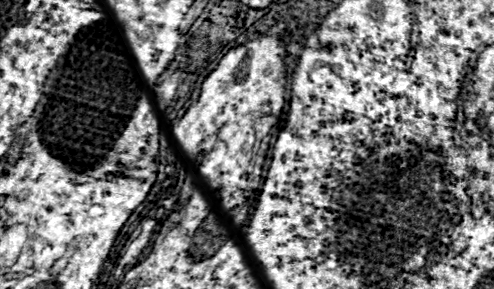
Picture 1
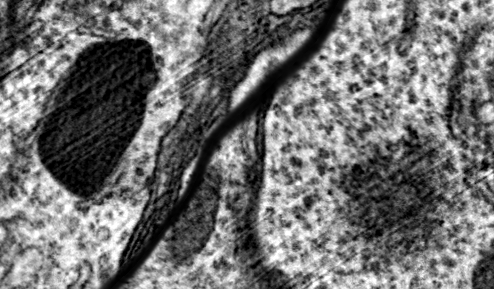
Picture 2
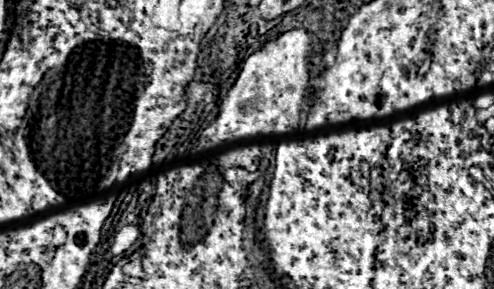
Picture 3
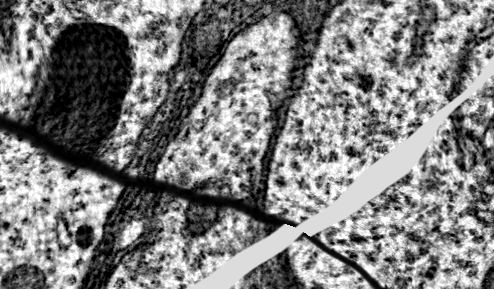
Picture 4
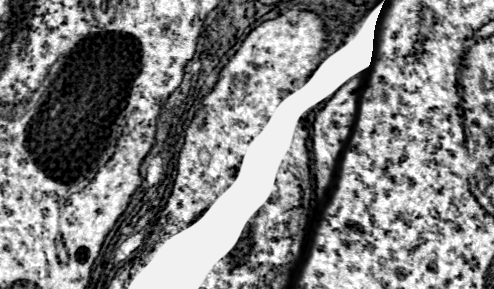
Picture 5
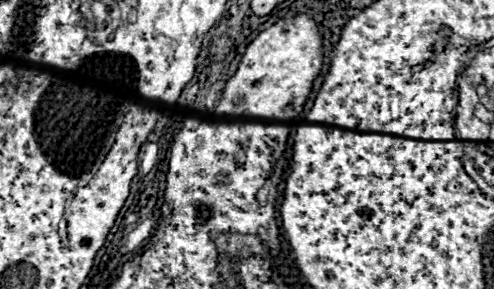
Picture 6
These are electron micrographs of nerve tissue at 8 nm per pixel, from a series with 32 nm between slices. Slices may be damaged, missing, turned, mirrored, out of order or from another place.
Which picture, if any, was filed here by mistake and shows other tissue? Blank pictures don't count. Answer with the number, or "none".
none

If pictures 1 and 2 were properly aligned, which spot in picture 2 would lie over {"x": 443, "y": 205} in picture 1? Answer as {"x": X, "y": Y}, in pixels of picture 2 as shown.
{"x": 443, "y": 193}

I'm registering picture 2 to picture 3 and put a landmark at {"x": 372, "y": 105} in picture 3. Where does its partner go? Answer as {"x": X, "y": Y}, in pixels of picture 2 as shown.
{"x": 347, "y": 70}

